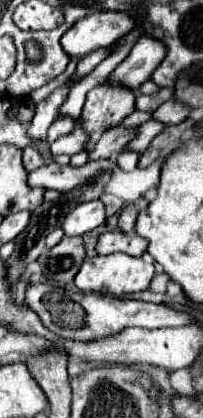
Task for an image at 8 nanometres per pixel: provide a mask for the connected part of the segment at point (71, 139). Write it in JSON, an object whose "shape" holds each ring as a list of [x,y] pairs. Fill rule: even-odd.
{"shape":[[[80,117],[74,119],[74,129],[68,135],[58,137],[52,145],[50,145],[50,153],[52,155],[76,155],[80,151],[86,151],[86,143],[90,141],[88,131],[84,131],[84,127],[80,127]]]}

